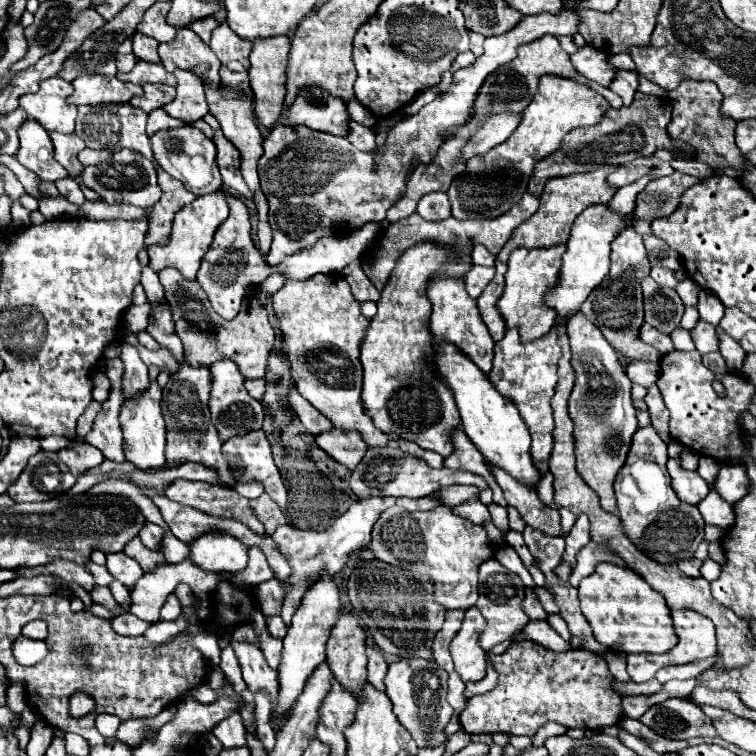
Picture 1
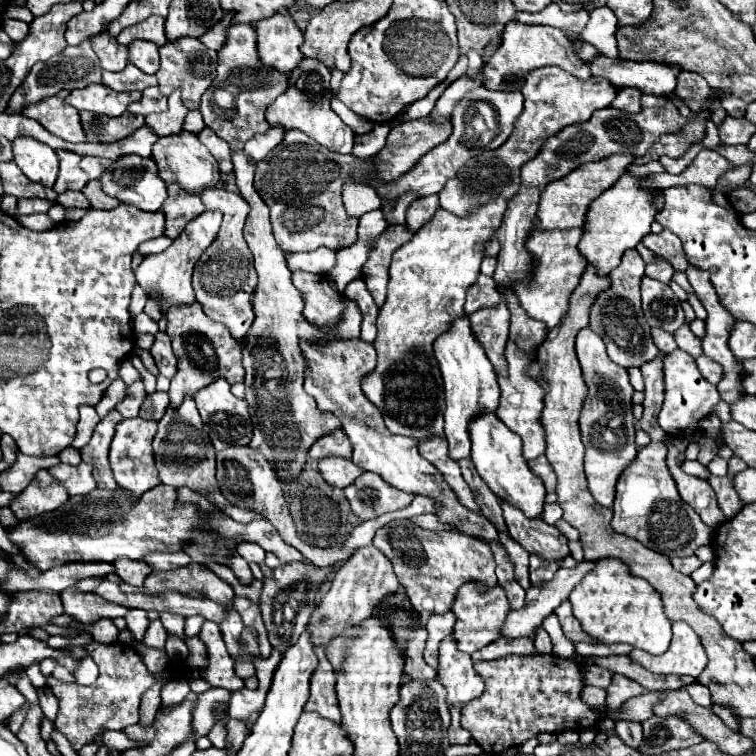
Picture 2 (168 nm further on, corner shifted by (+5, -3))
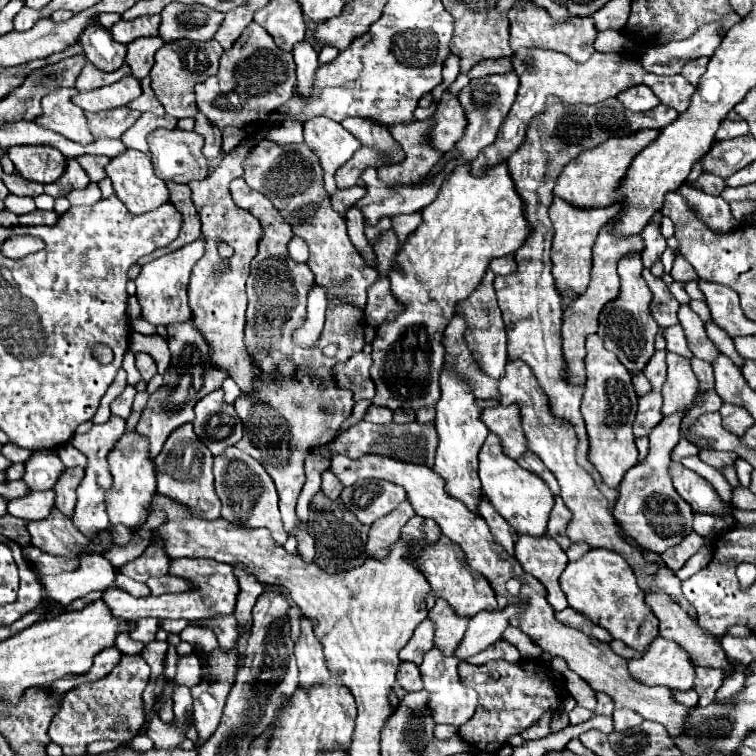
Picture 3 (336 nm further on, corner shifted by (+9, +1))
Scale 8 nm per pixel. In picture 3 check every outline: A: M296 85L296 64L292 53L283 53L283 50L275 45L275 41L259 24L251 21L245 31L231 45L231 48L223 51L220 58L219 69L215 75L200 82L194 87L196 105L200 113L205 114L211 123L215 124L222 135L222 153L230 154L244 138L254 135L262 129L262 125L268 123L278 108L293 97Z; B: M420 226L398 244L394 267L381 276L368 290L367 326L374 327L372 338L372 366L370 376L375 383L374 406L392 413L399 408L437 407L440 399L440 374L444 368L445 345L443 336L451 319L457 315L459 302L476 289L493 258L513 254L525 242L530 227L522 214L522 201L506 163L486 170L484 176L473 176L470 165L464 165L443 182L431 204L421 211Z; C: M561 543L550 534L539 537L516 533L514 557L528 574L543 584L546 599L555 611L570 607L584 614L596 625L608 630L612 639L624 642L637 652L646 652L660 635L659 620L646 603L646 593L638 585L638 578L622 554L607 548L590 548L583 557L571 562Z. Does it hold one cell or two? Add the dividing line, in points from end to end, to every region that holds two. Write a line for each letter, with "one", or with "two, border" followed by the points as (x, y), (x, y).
A: one
B: two, border (386, 276), (393, 298), (400, 308), (393, 318), (383, 321), (374, 327)
C: two, border (570, 561), (558, 578), (559, 587), (564, 593), (568, 606)

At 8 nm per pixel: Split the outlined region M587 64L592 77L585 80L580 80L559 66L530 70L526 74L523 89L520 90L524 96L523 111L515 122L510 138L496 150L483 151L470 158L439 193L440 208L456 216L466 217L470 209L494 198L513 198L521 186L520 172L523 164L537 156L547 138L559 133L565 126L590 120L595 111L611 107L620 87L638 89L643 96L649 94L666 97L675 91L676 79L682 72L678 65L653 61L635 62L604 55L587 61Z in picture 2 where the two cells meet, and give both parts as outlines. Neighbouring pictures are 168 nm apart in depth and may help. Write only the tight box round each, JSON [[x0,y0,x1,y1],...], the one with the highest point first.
[[587,55,682,96],[439,66,619,217]]

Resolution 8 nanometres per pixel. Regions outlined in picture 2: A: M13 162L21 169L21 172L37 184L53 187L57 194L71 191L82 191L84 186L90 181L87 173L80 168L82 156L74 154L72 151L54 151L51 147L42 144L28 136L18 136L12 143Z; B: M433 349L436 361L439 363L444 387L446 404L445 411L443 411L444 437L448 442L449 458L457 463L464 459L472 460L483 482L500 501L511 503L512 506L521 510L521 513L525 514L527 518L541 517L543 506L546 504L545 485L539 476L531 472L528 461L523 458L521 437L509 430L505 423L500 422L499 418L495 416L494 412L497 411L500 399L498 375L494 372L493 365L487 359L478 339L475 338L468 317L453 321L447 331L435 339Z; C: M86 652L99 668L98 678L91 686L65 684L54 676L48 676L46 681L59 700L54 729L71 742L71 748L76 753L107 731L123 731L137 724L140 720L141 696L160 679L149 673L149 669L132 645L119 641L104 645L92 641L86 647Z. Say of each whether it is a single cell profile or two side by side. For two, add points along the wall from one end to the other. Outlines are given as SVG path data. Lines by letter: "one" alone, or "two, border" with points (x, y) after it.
A: two, border (56, 151), (59, 165), (52, 186)
B: two, border (493, 413), (480, 414), (470, 423), (468, 428), (471, 443), (470, 458)
C: one

